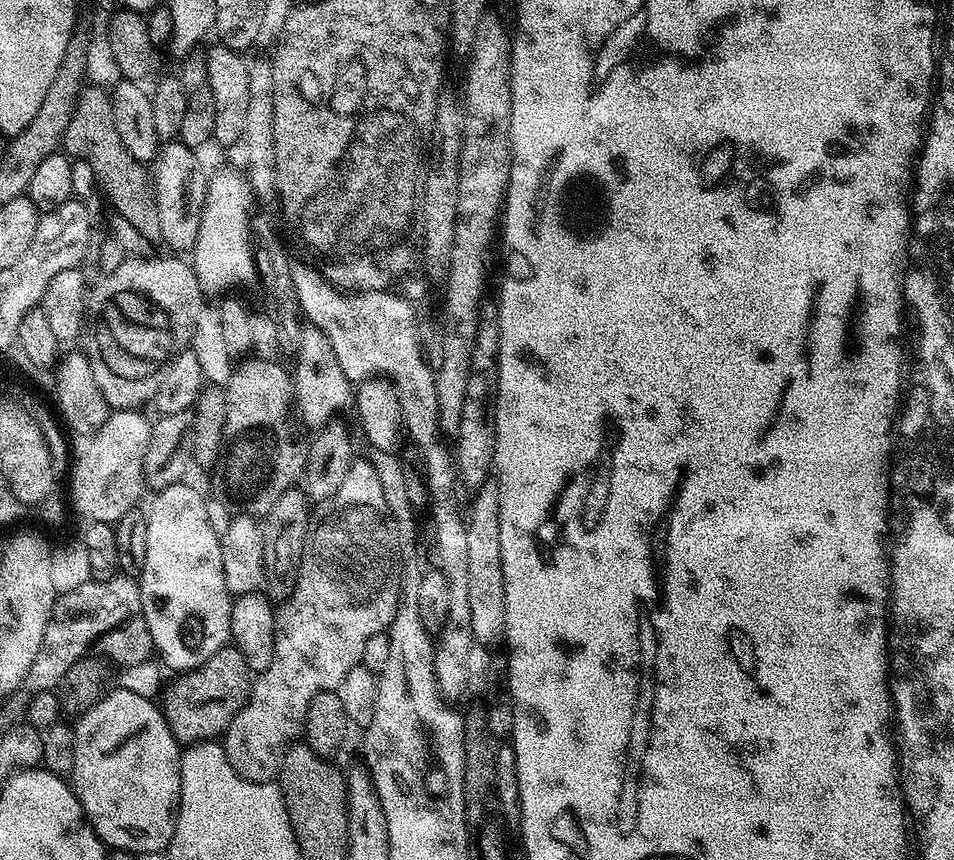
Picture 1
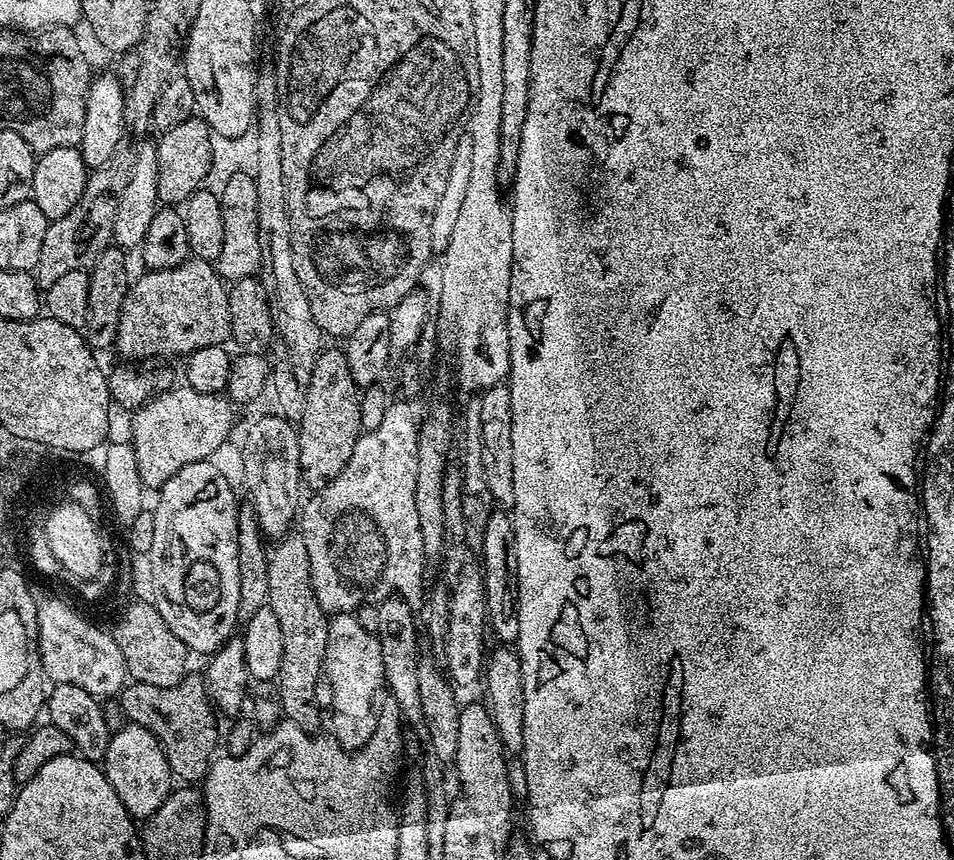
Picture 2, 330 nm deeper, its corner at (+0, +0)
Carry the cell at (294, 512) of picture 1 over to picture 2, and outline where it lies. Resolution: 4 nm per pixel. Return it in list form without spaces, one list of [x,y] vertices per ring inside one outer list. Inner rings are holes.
[[[325,347],[314,362],[314,370],[310,374],[310,386],[306,390],[306,402],[302,406],[302,414],[298,417],[298,458],[303,479],[308,479],[315,486],[329,484],[337,474],[350,462],[350,454],[354,454],[354,446],[362,435],[360,426],[360,393],[361,388],[354,382],[350,374],[350,366],[345,349]]]

